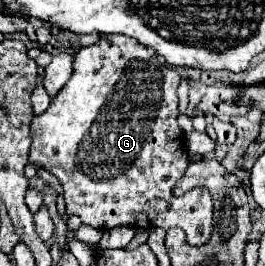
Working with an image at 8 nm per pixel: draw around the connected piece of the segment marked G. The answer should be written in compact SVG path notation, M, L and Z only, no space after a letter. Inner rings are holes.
M101 35L103 41L89 45L85 49L81 49L75 59L73 59L73 75L71 79L65 83L65 87L51 99L51 105L45 113L35 115L31 121L31 153L29 153L29 161L39 165L41 169L49 171L51 175L55 175L63 187L63 195L65 195L65 205L67 205L67 215L79 215L81 223L91 225L95 229L113 229L119 225L131 225L131 227L143 227L143 229L151 229L151 227L163 227L163 229L171 229L171 227L179 227L185 231L187 241L199 245L205 243L211 235L211 217L213 217L213 201L207 189L203 191L187 191L187 199L177 199L171 189L175 185L175 181L179 181L187 169L187 145L185 145L185 137L183 131L177 125L177 87L179 87L179 73L171 67L167 67L159 55L155 51L151 51L149 47L141 45L139 41L131 39L131 37L123 37L123 35Z

